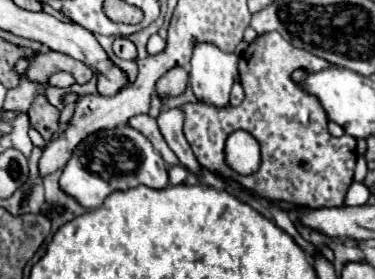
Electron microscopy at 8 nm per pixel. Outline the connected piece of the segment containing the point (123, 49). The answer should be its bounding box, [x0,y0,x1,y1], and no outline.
[112,37,136,59]

